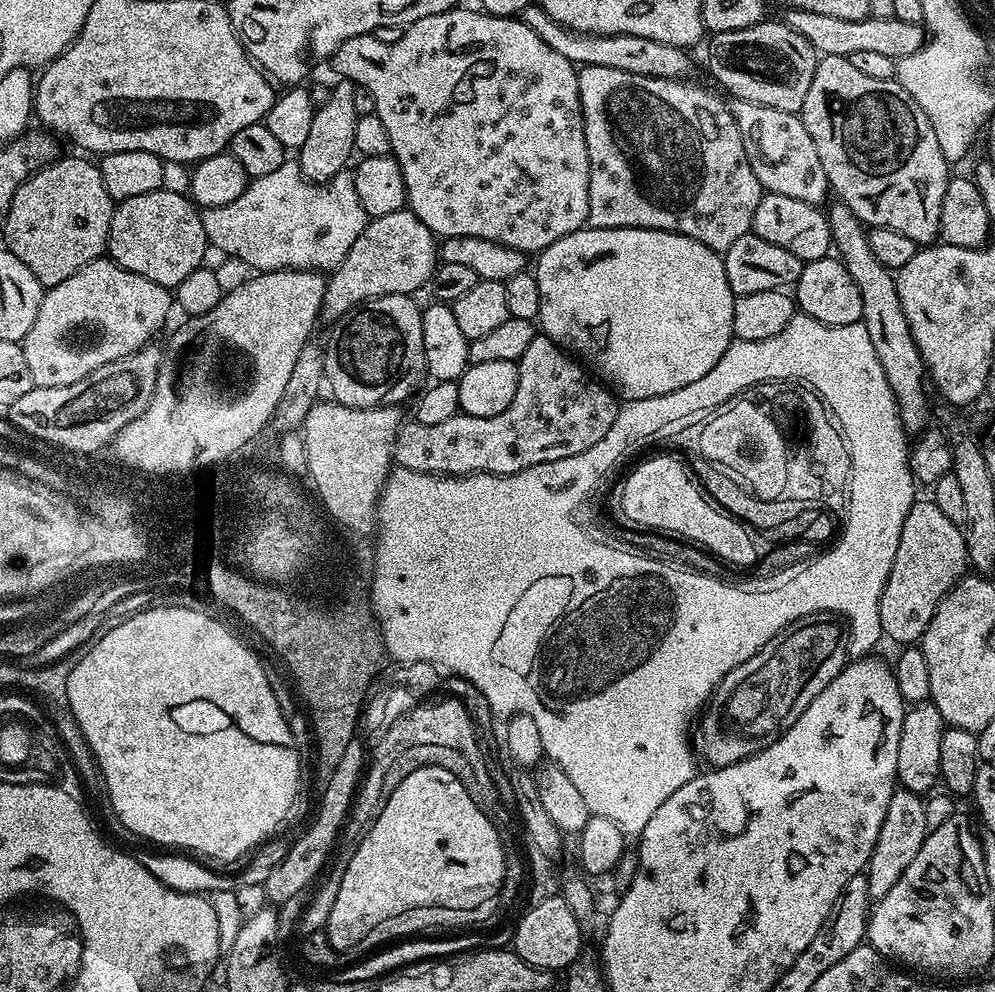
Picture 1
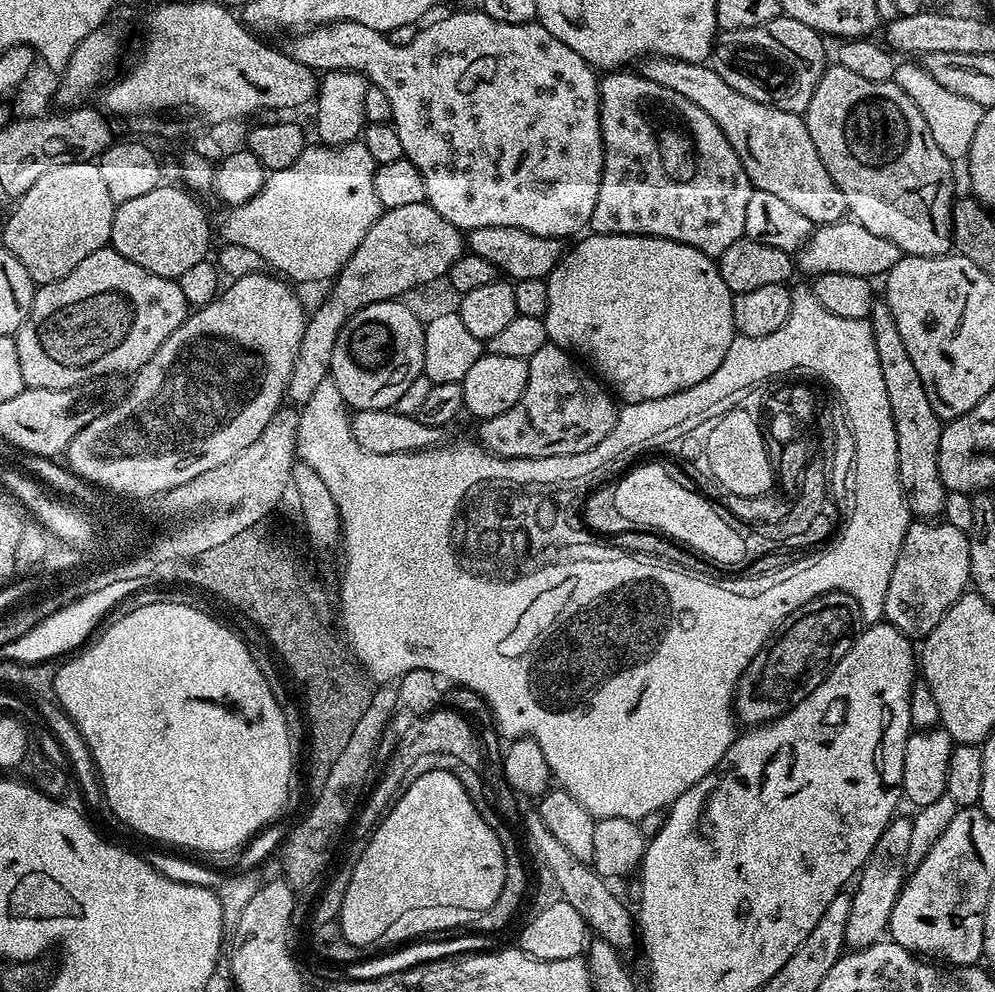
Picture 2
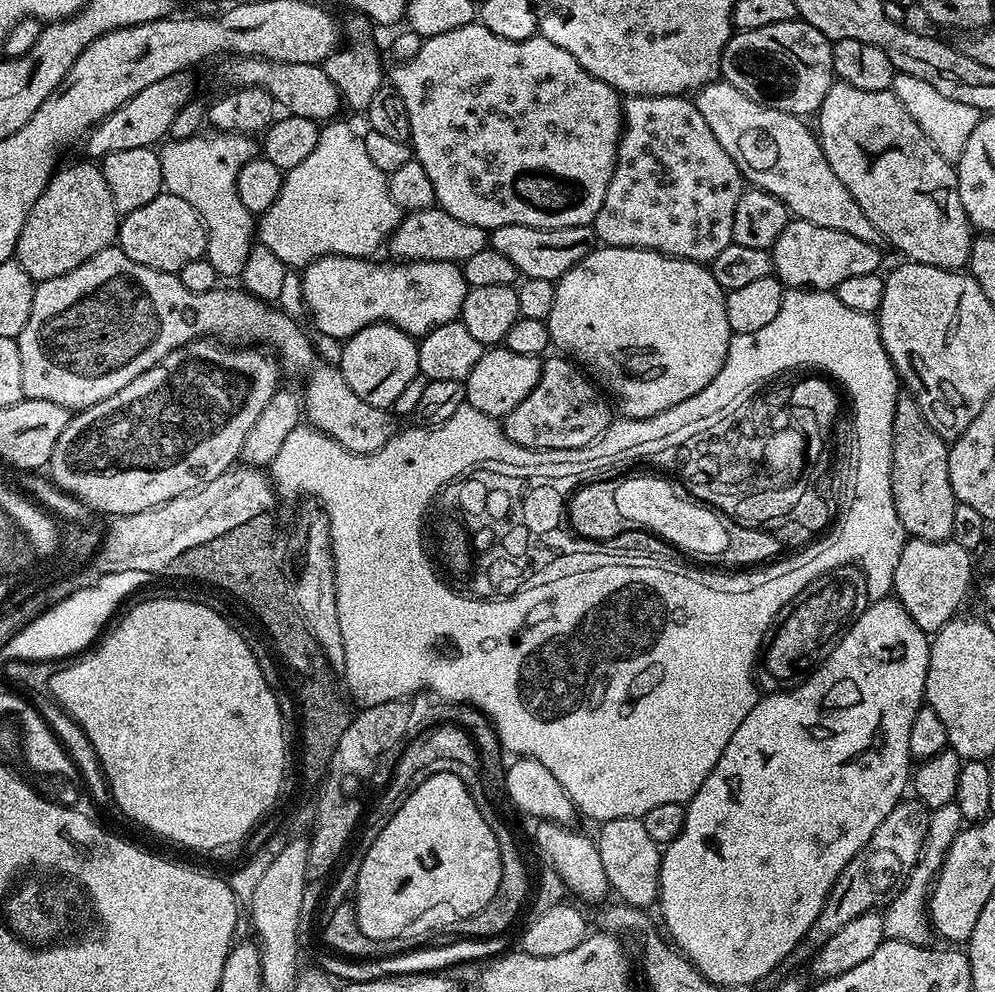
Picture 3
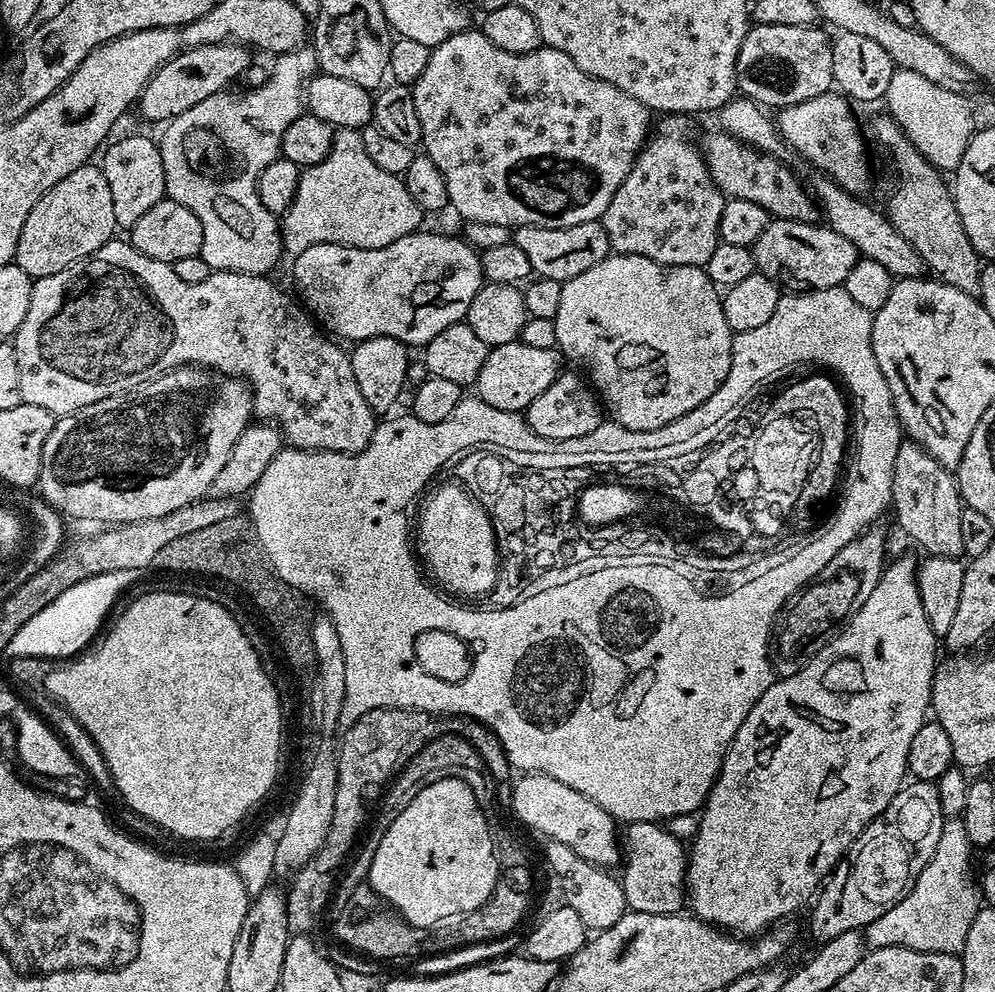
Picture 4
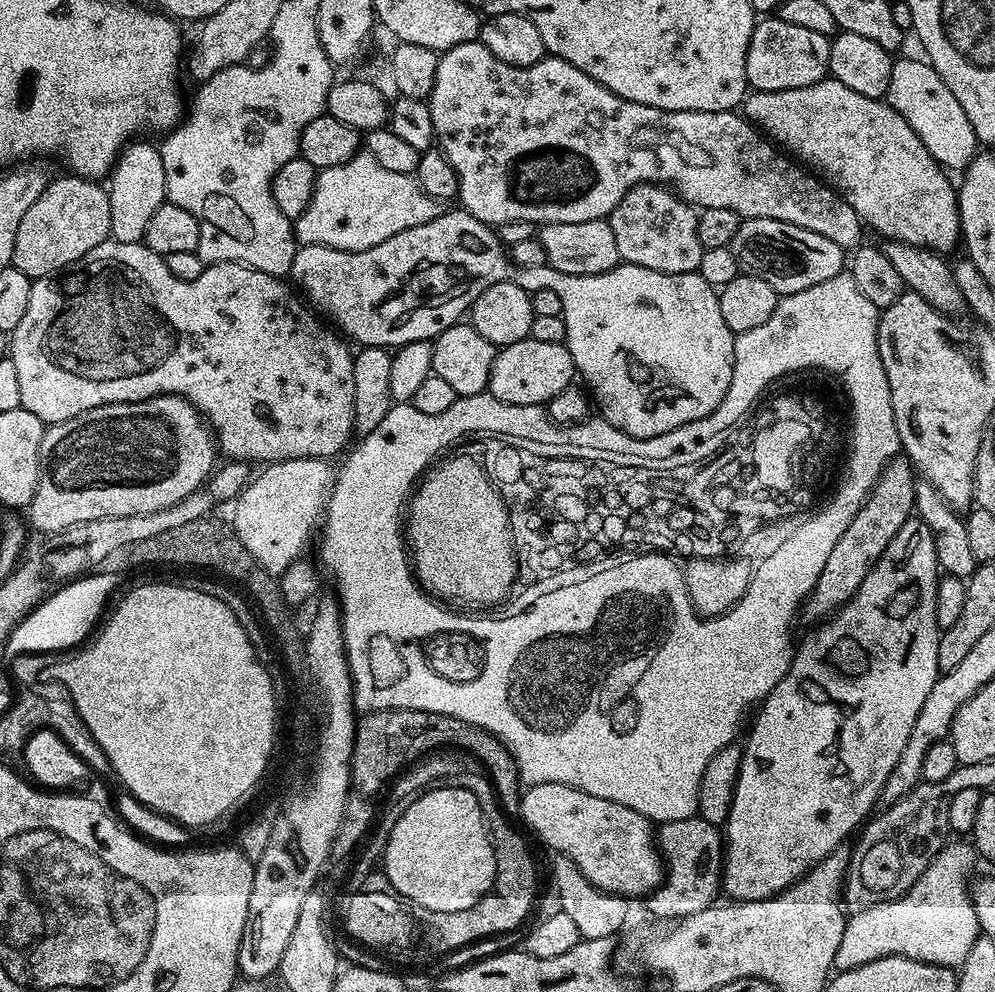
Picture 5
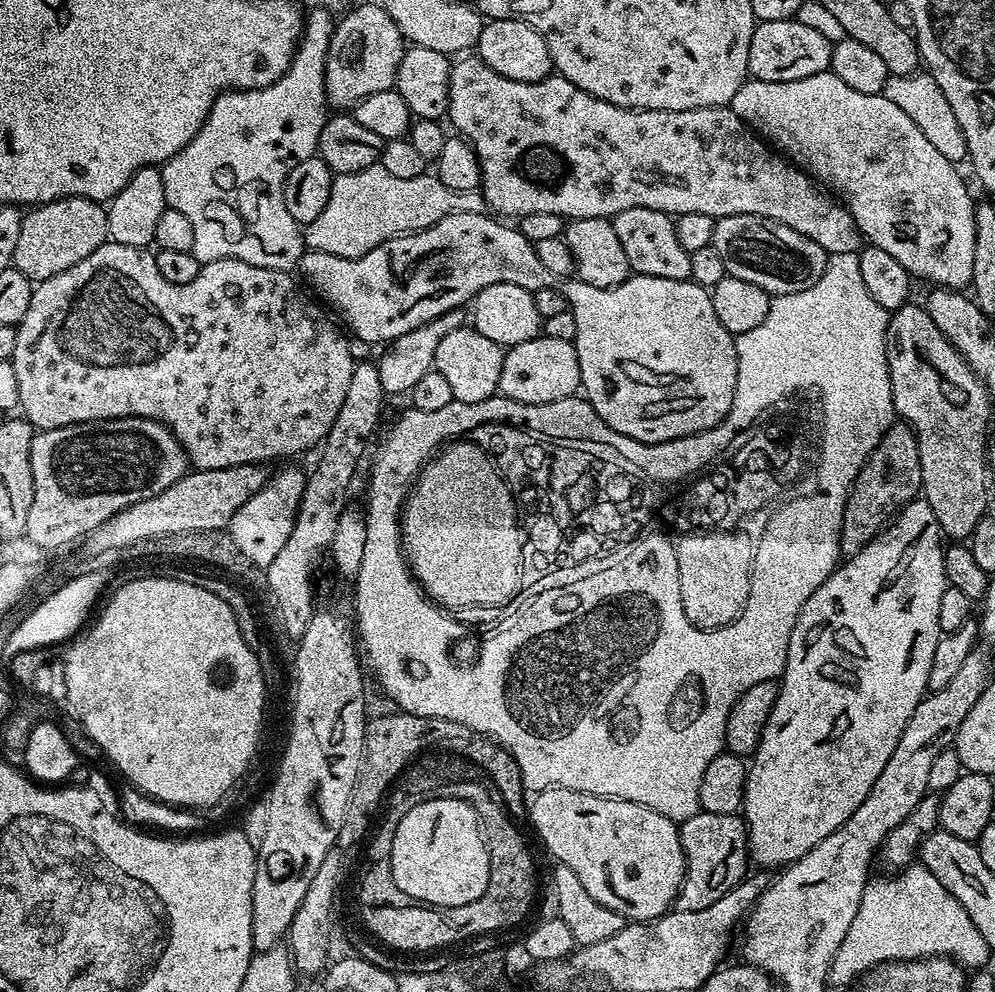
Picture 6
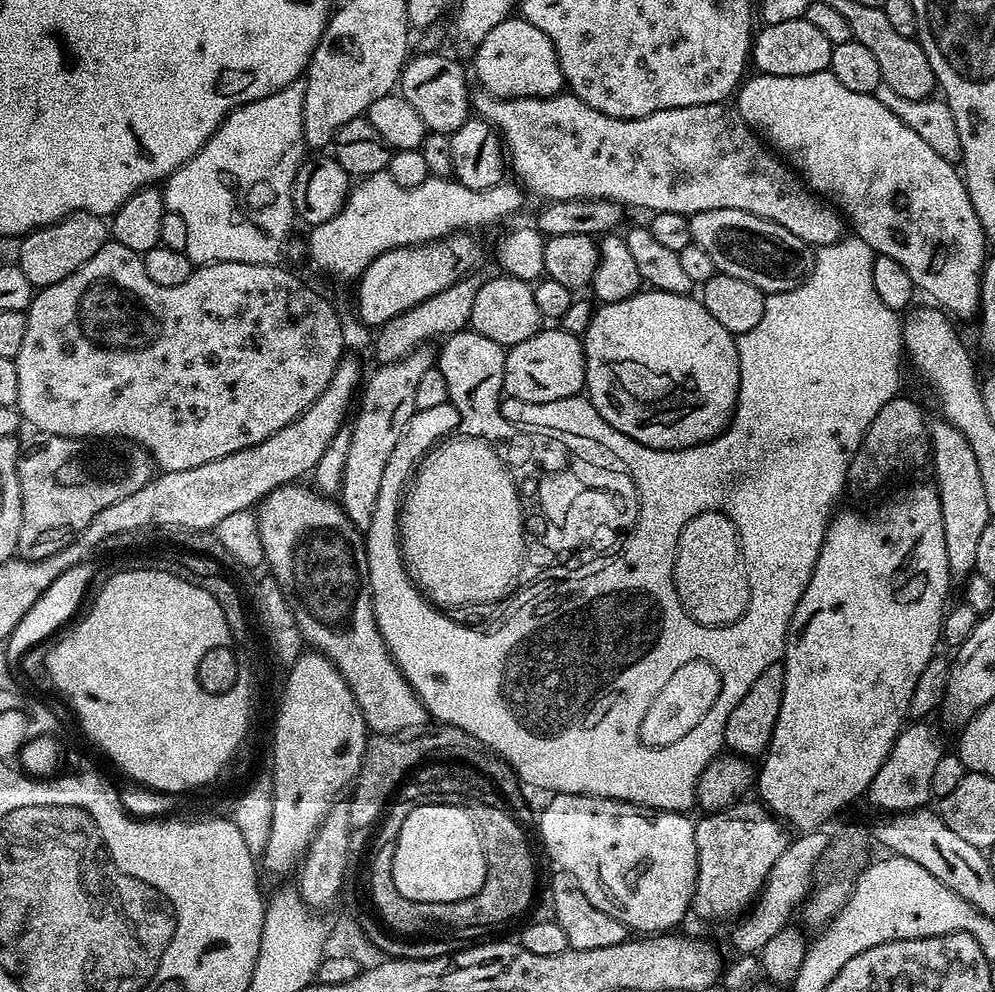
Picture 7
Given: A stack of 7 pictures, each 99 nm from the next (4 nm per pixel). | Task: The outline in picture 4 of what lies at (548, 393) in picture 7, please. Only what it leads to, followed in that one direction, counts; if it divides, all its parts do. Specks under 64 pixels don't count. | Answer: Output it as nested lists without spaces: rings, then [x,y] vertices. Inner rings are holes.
[[[518,339],[488,349],[486,362],[482,362],[482,368],[476,375],[474,392],[482,402],[486,402],[486,406],[494,406],[494,410],[519,414],[546,390],[546,386],[550,386],[550,382],[554,382],[554,378],[560,376],[561,371],[562,356],[556,348],[541,350],[526,346]]]

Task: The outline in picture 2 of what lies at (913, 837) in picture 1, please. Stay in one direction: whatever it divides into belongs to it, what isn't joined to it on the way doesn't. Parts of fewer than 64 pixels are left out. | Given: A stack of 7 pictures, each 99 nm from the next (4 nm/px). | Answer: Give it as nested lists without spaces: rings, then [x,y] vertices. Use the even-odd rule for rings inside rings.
[[[903,814],[897,815],[888,823],[886,830],[882,830],[882,838],[878,838],[870,858],[860,869],[858,883],[855,885],[856,892],[851,893],[849,921],[846,922],[844,942],[849,949],[868,948],[871,944],[878,944],[885,939],[894,902],[906,879],[904,856],[910,846],[911,834],[911,819],[907,815],[905,817]]]

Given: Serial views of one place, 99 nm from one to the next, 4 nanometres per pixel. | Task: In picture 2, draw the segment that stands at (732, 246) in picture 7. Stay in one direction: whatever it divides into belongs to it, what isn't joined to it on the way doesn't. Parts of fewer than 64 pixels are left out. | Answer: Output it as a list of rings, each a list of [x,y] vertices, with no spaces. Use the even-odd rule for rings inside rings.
[[[845,218],[833,224],[821,224],[813,227],[812,237],[801,246],[799,252],[795,253],[794,260],[799,271],[801,268],[802,271],[809,272],[809,277],[812,278],[822,274],[858,274],[869,278],[880,278],[900,261],[901,255],[900,248],[894,246],[894,242],[890,242],[890,238],[878,238],[878,234],[866,230],[866,226],[862,226],[857,220]]]

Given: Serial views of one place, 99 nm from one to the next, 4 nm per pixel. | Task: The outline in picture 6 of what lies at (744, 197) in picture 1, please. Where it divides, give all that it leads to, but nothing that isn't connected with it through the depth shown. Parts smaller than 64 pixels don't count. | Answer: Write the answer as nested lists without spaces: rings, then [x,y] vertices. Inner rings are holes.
[[[634,206],[630,210],[622,210],[617,216],[611,217],[611,221],[614,234],[618,234],[618,242],[626,254],[626,262],[630,262],[635,275],[691,280],[690,253],[682,250],[682,242],[678,242],[673,217],[667,212]]]

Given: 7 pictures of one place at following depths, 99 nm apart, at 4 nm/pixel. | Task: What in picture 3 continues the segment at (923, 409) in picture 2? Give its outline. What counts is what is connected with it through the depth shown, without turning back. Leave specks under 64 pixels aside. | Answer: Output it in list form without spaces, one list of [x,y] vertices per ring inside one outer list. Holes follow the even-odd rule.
[[[907,394],[897,396],[892,431],[892,493],[894,510],[898,510],[909,537],[930,542],[951,537],[958,501],[950,482],[948,449],[949,445],[930,430],[930,422],[922,418],[915,398]]]

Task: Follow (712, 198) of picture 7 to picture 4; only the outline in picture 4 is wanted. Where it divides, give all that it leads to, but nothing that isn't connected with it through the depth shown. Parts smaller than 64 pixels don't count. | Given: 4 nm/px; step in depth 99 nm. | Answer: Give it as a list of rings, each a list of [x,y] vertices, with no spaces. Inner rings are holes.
[[[469,30],[459,32],[446,42],[442,42],[432,49],[430,62],[426,62],[426,70],[422,70],[422,78],[411,85],[414,106],[418,110],[418,122],[422,122],[422,152],[442,170],[442,178],[446,178],[446,194],[451,211],[464,216],[465,221],[494,222],[519,226],[533,224],[539,228],[561,228],[562,226],[578,226],[578,222],[600,220],[606,206],[610,206],[610,198],[626,182],[626,174],[636,164],[636,156],[644,147],[650,136],[650,109],[638,98],[630,98],[622,90],[618,90],[610,82],[602,82],[590,74],[586,74],[562,50],[542,46],[530,54],[510,54],[510,50],[498,50],[490,38],[486,38],[483,31]],[[715,130],[705,138],[704,144],[702,140],[702,148],[704,159],[708,161],[708,169],[710,170],[710,178],[716,184],[717,190],[727,199],[745,202],[756,202],[758,206],[762,206],[762,210],[768,212],[769,217],[778,220],[797,220],[803,224],[814,224],[821,219],[822,212],[818,207],[817,201],[810,195],[809,189],[800,185],[800,180],[783,164],[782,161],[776,160],[775,155],[762,152],[752,148],[749,144],[736,140],[729,132],[723,130]]]

